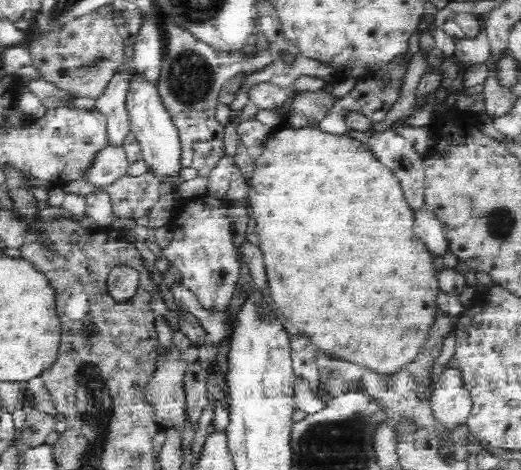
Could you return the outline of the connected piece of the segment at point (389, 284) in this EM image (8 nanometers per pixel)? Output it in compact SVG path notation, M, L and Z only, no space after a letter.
M299 123L282 126L269 135L263 145L263 153L257 159L250 179L249 198L253 217L256 219L256 232L263 253L266 282L272 293L273 307L293 332L308 337L315 349L325 352L330 358L355 363L381 377L391 377L405 370L407 365L411 365L425 349L431 325L435 321L435 313L439 310L437 299L440 289L438 271L428 245L421 239L411 239L415 237L414 209L406 202L399 180L369 153L365 141L359 142L345 134L329 135L323 133L319 127L310 129L307 128L307 124Z

